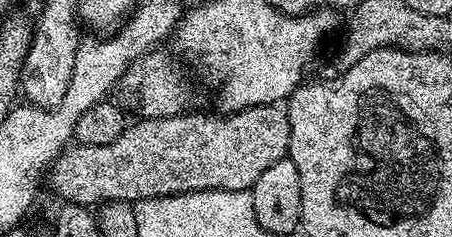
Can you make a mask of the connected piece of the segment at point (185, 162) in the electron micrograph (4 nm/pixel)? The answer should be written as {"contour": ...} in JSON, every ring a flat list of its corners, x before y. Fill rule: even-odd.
{"contour":[[266,103,220,115,224,117,207,117,196,112,179,113,177,117,145,117,137,120,137,125,129,124,118,139,105,145,69,144,47,170,46,181,52,184,61,202,99,207,105,201,135,203,141,197,168,197,172,193,193,193,199,189,251,190,262,171,288,156,290,119,283,104]]}

